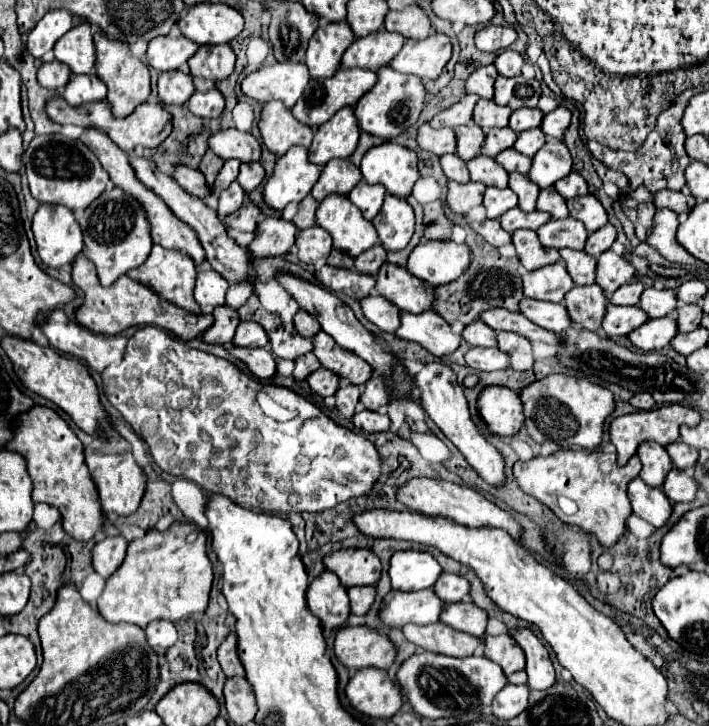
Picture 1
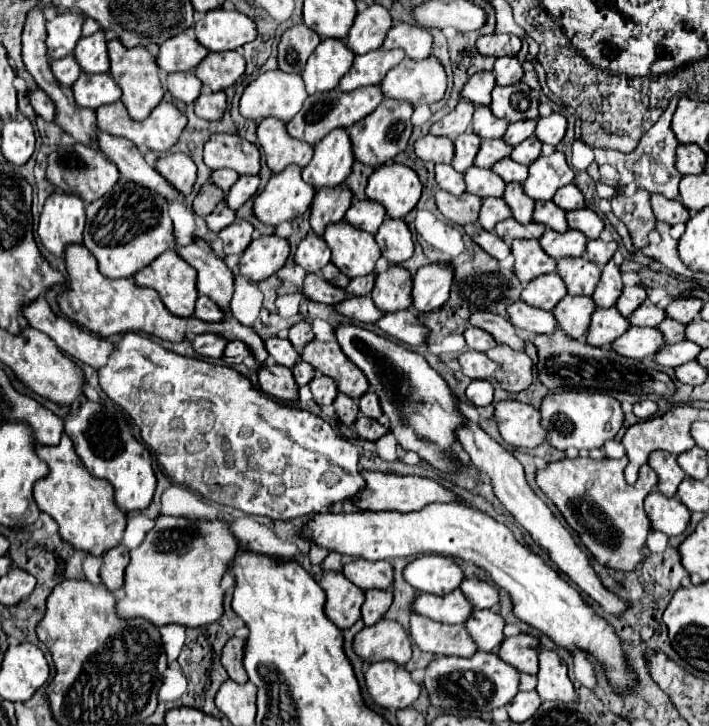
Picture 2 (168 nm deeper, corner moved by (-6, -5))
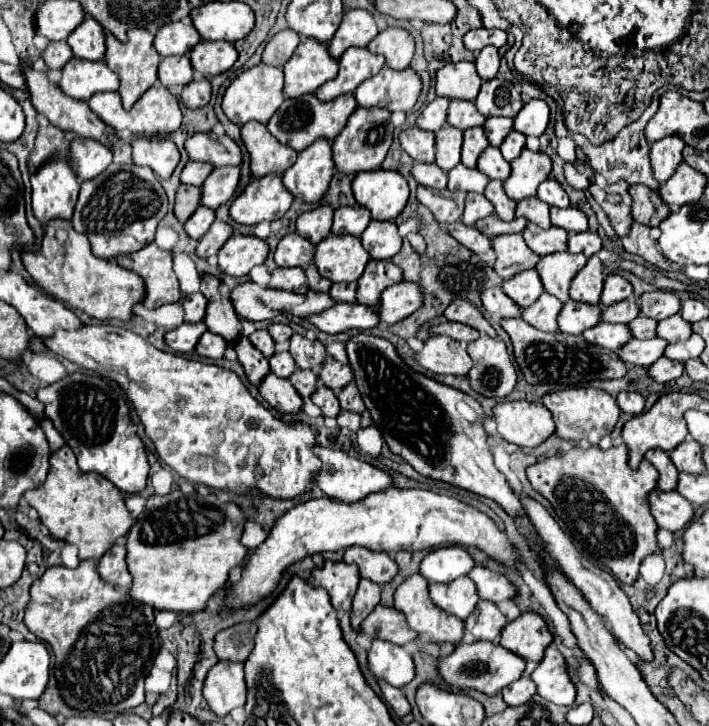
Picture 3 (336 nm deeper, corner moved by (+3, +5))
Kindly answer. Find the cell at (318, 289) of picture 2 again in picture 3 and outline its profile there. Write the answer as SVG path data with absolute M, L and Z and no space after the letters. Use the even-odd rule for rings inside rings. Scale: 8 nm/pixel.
M290 267L290 269L276 269L272 271L270 279L272 289L284 289L292 293L306 293L310 287L306 285L306 273L302 267Z

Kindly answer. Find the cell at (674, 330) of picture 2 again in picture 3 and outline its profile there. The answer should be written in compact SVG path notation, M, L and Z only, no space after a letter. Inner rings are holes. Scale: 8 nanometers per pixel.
M636 317L634 321L628 323L630 325L630 331L636 339L652 339L656 337L656 327L658 327L658 321L650 321L650 317Z

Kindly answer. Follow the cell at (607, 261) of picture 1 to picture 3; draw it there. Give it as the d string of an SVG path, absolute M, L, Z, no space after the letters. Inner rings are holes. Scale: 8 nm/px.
M592 255L584 269L574 277L570 287L570 299L582 303L600 303L600 293L604 287L604 265L598 255Z

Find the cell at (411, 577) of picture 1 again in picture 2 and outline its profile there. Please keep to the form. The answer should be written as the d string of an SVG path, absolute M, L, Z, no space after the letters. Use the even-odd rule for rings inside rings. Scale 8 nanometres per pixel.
M421 555L405 569L405 579L419 591L445 595L455 591L465 575L451 557Z

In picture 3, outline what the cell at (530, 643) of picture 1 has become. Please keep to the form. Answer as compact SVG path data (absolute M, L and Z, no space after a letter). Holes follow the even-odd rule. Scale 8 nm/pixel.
M550 645L544 653L544 659L532 673L532 681L538 687L538 695L556 703L556 705L572 705L576 697L576 689L566 673L566 663L562 653Z

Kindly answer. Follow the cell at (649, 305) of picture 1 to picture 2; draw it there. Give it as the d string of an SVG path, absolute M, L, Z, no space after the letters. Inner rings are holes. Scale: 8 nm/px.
M649 299L631 317L627 317L629 325L633 325L633 327L657 327L657 323L663 319L665 319L663 309L655 307Z

